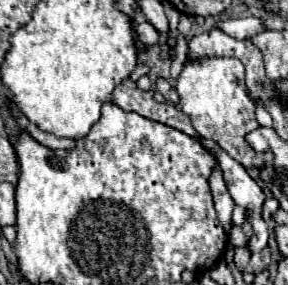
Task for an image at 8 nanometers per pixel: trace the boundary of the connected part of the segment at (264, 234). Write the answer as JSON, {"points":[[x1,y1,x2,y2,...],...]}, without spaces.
{"points":[[215,148,213,150,215,158,219,160,219,166,221,166,221,172,223,172,223,178,225,178,225,184,227,184,227,190,231,194,231,198,247,208,251,212,251,224,253,224,253,234,249,244,247,244,247,250,249,252,259,252,267,246,267,240,269,240,269,230,267,230,267,222,261,218,261,210,263,210,263,202,265,202,265,192,261,190,261,186,247,174,247,170,235,162,223,148]]}

